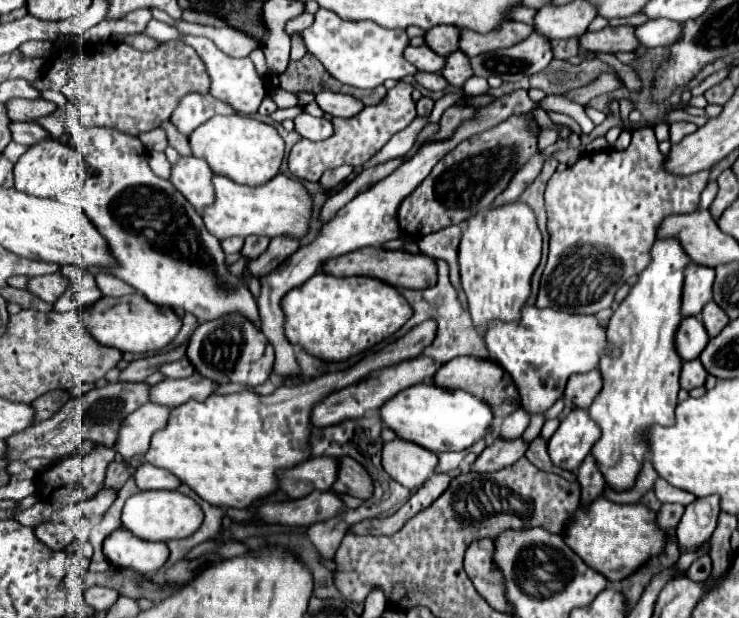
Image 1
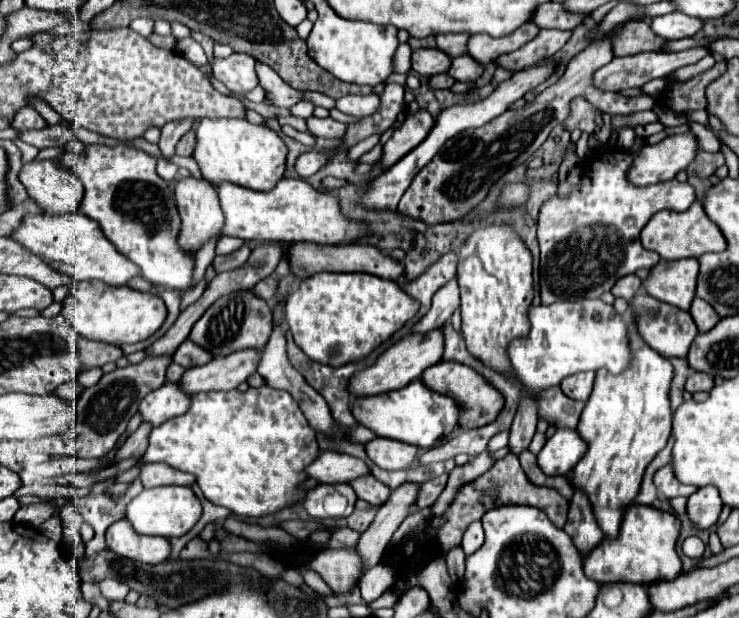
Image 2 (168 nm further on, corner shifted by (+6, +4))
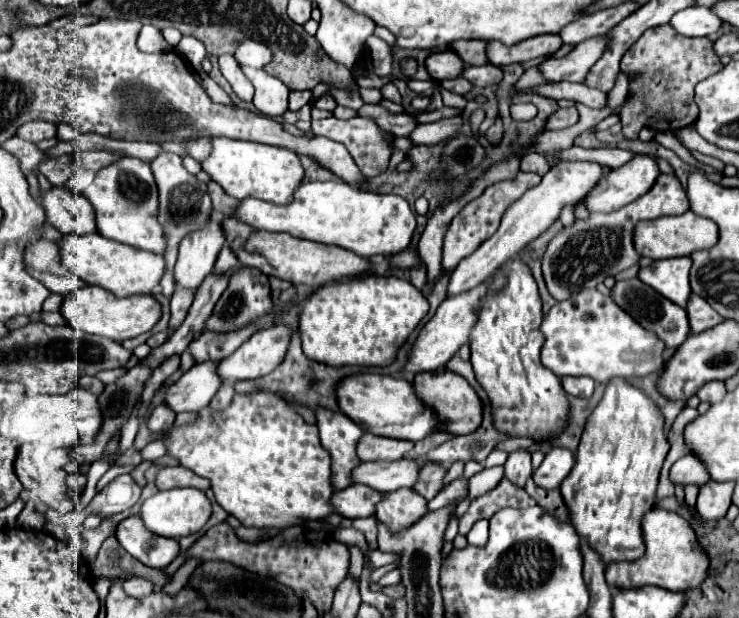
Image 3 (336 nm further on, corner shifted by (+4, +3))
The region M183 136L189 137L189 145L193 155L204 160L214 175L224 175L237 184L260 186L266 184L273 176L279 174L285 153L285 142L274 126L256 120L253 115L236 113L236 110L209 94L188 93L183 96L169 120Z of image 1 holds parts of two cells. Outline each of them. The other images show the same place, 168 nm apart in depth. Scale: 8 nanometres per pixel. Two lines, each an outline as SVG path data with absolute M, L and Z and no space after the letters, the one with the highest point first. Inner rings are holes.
M188 93L174 110L170 122L183 136L189 137L198 126L217 115L231 116L236 110L209 94Z
M217 115L198 126L189 136L193 155L204 160L214 175L224 175L237 184L260 186L279 174L285 142L274 126L256 120L253 115Z

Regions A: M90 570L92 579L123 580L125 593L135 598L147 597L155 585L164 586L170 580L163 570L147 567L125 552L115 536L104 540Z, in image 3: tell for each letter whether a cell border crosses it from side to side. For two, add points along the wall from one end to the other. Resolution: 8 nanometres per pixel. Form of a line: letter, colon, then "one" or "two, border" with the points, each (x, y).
A: two, border (123, 580), (128, 576), (138, 575), (147, 577), (155, 584)

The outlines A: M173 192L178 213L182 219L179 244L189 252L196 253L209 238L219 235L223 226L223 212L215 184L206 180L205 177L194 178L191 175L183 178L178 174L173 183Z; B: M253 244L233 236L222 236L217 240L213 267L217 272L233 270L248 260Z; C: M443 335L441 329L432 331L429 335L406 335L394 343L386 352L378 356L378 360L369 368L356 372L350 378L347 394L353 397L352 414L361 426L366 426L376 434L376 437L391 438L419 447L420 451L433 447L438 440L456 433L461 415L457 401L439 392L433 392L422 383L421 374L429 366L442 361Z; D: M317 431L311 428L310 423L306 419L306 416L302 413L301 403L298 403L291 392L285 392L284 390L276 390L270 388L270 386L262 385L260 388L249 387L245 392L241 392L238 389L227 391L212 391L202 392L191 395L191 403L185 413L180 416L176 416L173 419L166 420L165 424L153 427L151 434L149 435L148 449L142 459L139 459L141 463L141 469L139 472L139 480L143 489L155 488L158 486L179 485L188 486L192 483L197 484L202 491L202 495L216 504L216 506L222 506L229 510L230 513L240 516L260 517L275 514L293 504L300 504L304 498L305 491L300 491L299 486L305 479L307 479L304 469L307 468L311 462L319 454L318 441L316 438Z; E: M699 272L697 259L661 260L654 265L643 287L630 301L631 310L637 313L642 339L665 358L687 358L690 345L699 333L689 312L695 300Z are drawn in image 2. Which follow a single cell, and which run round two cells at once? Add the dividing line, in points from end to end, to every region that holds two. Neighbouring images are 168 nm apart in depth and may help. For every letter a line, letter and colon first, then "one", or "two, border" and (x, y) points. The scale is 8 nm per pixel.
A: one
B: two, border (244, 243), (229, 253), (217, 255)
C: two, border (420, 379), (413, 379), (406, 385), (381, 394), (354, 398)
D: two, border (142, 464), (163, 461), (177, 469), (191, 473), (194, 476), (195, 482)
E: two, border (642, 288), (656, 299), (688, 311)

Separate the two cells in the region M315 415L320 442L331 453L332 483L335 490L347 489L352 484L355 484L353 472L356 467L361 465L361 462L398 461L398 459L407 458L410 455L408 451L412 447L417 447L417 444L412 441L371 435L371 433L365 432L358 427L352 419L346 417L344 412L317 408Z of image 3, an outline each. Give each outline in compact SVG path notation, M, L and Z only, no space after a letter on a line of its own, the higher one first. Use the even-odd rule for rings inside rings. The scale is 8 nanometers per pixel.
M317 408L315 415L320 442L331 453L333 486L335 490L347 489L355 484L353 472L361 465L356 447L365 431L344 412Z
M364 432L364 435L358 440L356 452L361 462L389 462L407 458L410 455L408 451L412 447L417 447L417 444L412 441L381 437Z

